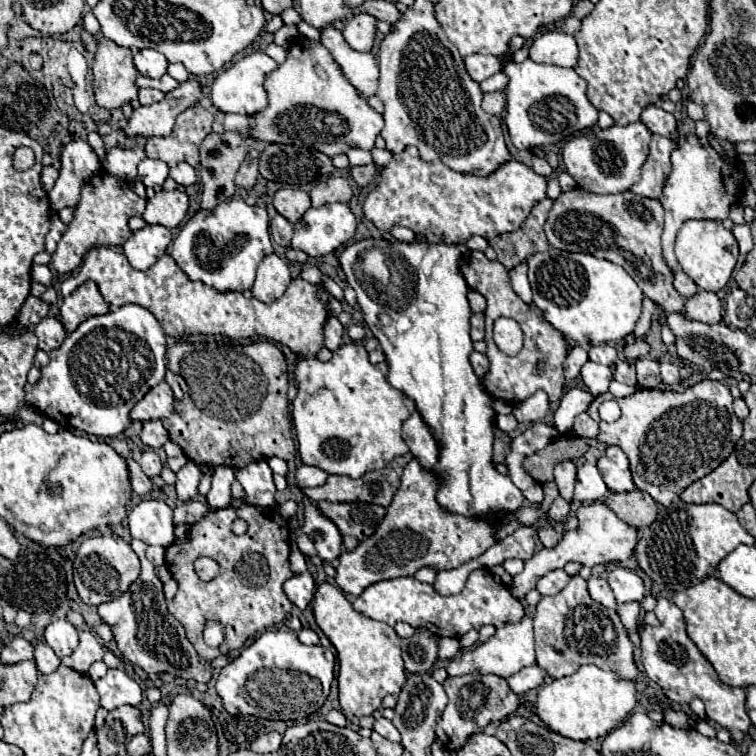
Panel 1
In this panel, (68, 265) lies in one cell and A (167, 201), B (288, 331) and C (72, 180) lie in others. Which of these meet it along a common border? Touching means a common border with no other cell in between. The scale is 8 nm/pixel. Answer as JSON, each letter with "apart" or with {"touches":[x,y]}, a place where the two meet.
{"A":{"touches":[144,208]},"B":{"touches":[87,253]},"C":{"touches":[83,185]}}

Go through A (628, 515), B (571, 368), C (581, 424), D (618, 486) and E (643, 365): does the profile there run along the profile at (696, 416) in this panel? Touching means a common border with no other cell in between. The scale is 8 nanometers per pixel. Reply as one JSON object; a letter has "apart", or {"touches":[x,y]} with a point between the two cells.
{"A":{"touches":[649,496]},"B":"apart","C":{"touches":[595,422]},"D":{"touches":[626,459]},"E":{"touches":[646,387]}}

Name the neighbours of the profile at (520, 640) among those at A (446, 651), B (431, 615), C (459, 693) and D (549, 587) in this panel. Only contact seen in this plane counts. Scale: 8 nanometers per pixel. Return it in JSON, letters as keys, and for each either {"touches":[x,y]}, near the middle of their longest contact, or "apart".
{"A":{"touches":[453,657]},"B":{"touches":[510,622]},"C":{"touches":[480,673]},"D":"apart"}

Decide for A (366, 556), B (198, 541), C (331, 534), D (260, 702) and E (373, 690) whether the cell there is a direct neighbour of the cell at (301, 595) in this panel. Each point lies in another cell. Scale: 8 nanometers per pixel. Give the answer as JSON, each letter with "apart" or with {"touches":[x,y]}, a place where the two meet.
{"A":"apart","B":{"touches":[284,592]},"C":"apart","D":"apart","E":{"touches":[314,594]}}

